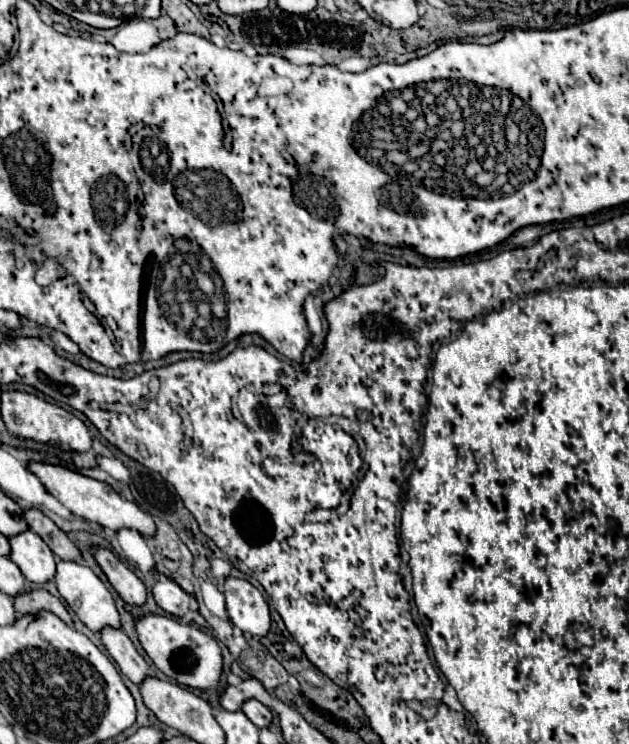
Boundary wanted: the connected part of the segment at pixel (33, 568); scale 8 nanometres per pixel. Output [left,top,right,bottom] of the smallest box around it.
[8,530,56,584]

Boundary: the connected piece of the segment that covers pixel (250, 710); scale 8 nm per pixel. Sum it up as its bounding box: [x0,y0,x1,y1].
[242,698,272,728]

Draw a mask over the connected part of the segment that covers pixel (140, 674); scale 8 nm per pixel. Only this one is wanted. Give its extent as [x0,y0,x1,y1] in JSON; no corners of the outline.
[100,626,150,684]

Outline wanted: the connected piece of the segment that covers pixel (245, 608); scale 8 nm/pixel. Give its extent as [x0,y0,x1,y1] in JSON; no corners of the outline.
[224,578,270,636]

